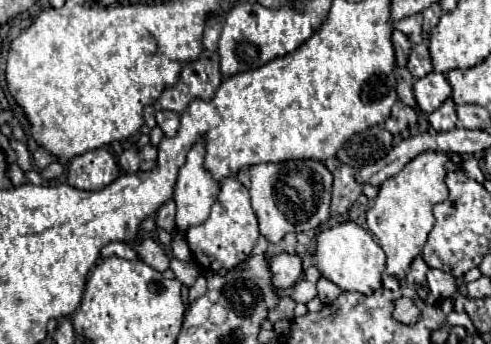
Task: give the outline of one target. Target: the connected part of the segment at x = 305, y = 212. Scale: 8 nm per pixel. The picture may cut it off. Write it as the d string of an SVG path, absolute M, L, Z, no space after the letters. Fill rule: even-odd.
M284 161L284 163L264 163L264 165L252 165L248 169L250 173L250 197L252 197L252 209L256 211L258 225L260 225L260 235L268 239L268 243L280 243L282 237L290 231L306 231L306 229L316 229L322 223L328 221L330 213L330 191L332 191L332 173L324 167L320 161Z

